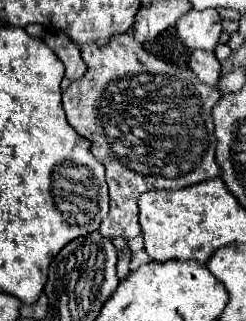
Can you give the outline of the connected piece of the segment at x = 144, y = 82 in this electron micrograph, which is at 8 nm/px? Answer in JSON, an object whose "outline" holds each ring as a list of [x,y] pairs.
{"outline":[[[125,32],[125,34],[119,34],[115,36],[107,46],[81,46],[81,52],[83,52],[83,60],[85,64],[89,66],[87,74],[81,78],[81,80],[75,80],[71,82],[71,86],[63,92],[63,108],[67,112],[67,120],[69,124],[79,132],[83,134],[85,138],[89,138],[93,142],[93,156],[105,166],[107,170],[107,186],[109,186],[109,196],[111,196],[111,210],[107,214],[107,218],[101,222],[101,228],[99,232],[105,236],[105,238],[125,238],[125,240],[131,240],[135,238],[137,234],[141,234],[141,226],[137,222],[137,202],[139,202],[139,196],[145,192],[145,190],[157,190],[157,188],[167,188],[167,190],[177,190],[177,188],[185,188],[185,186],[193,186],[193,184],[199,184],[199,182],[205,182],[209,178],[217,178],[221,176],[221,166],[217,166],[217,160],[215,160],[215,146],[217,146],[217,140],[213,136],[213,118],[211,118],[211,108],[219,102],[221,94],[217,94],[217,88],[215,86],[209,86],[205,82],[199,82],[199,78],[189,72],[187,68],[177,68],[173,64],[167,64],[163,60],[159,60],[157,56],[149,54],[135,38],[131,32]]]}

